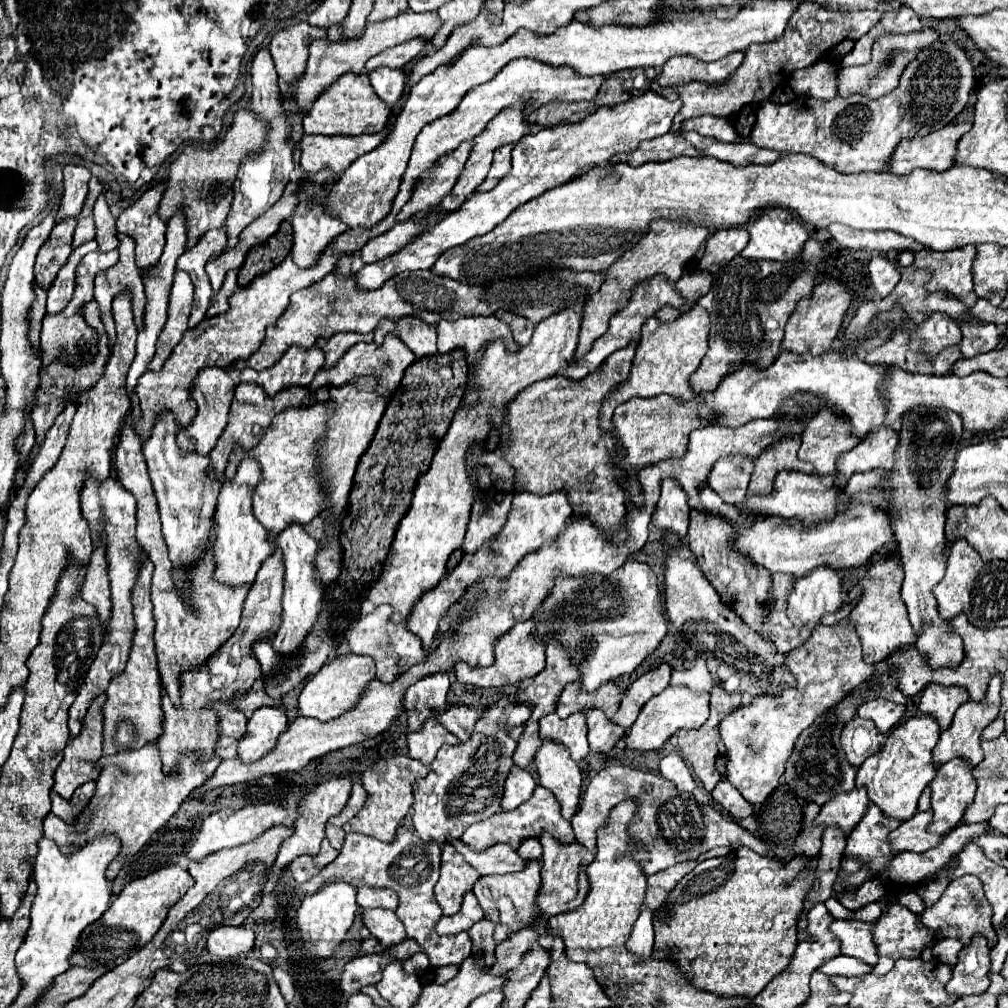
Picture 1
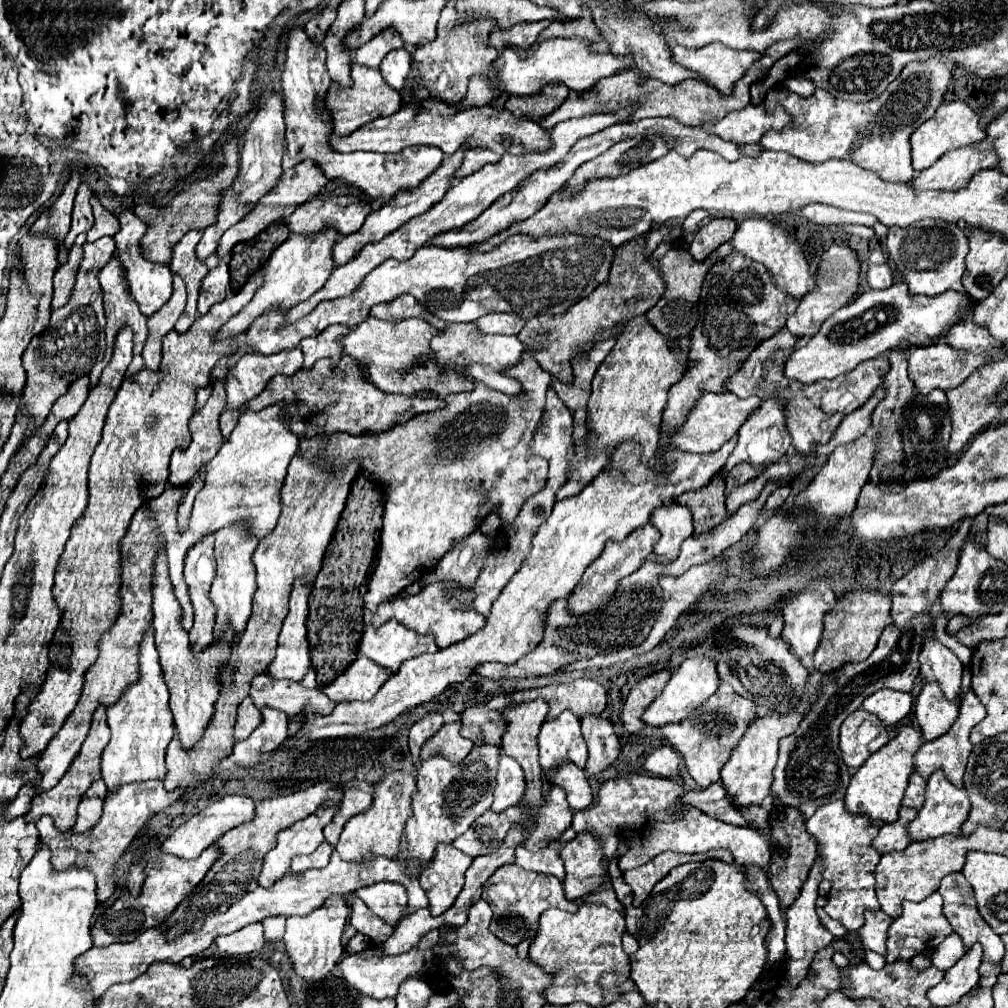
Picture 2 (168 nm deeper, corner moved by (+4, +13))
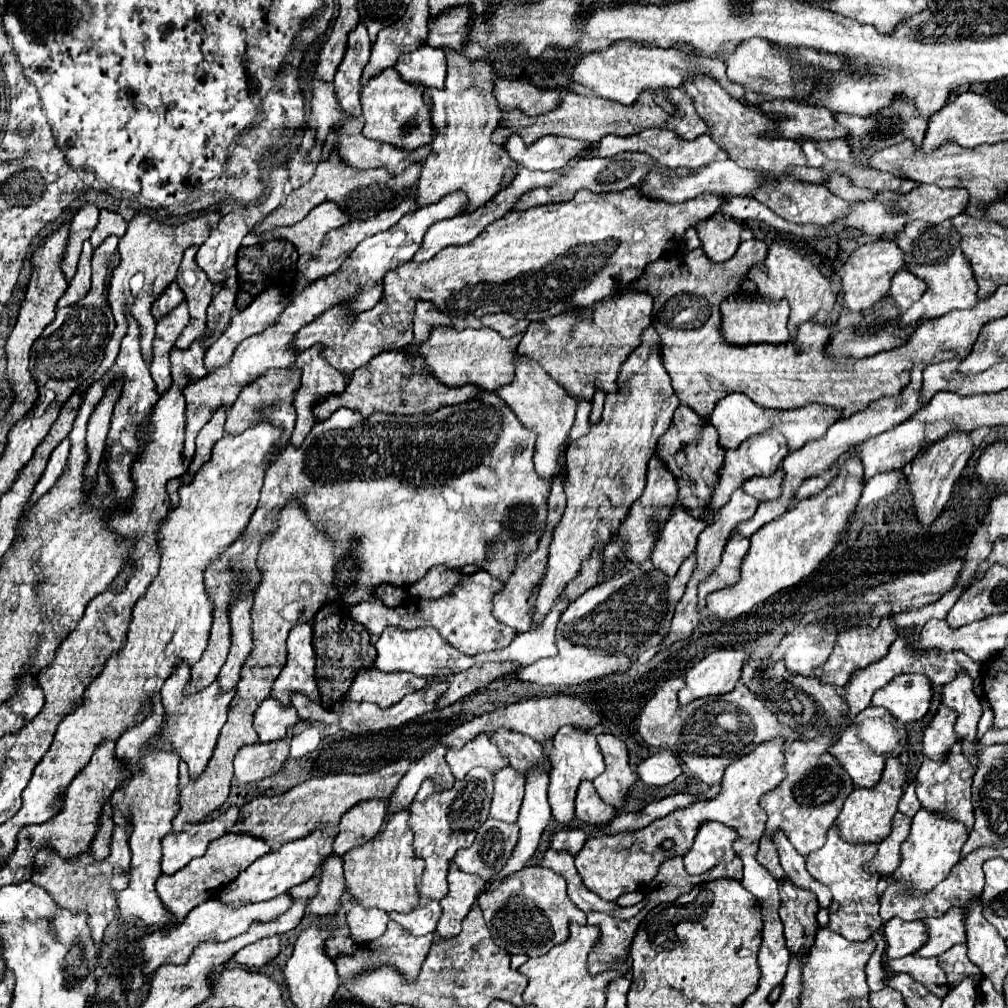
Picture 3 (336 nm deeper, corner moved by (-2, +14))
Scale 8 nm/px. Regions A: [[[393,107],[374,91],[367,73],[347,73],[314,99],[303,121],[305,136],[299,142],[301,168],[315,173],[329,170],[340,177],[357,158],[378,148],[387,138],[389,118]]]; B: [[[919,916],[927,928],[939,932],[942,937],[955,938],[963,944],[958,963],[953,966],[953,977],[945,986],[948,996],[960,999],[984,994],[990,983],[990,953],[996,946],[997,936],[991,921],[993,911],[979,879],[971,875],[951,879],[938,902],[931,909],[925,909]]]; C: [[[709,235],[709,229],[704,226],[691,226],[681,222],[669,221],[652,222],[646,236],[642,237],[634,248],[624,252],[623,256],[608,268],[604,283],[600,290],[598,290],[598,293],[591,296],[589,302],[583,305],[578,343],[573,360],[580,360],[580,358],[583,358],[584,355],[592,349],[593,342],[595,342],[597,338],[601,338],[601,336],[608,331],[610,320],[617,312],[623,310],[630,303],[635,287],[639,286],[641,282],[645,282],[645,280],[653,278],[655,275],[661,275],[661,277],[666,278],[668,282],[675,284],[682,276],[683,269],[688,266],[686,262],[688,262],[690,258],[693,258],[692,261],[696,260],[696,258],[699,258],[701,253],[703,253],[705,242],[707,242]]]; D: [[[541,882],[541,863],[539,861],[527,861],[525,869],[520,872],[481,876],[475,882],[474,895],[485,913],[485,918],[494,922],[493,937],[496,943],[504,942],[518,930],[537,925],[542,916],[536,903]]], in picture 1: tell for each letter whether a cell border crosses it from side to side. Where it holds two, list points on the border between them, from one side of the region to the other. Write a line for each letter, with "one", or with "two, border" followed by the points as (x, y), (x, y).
A: two, border (385, 130), (362, 133), (360, 135), (305, 135)
B: two, border (963, 946), (978, 934), (986, 940), (987, 946), (990, 949)
C: one
D: one

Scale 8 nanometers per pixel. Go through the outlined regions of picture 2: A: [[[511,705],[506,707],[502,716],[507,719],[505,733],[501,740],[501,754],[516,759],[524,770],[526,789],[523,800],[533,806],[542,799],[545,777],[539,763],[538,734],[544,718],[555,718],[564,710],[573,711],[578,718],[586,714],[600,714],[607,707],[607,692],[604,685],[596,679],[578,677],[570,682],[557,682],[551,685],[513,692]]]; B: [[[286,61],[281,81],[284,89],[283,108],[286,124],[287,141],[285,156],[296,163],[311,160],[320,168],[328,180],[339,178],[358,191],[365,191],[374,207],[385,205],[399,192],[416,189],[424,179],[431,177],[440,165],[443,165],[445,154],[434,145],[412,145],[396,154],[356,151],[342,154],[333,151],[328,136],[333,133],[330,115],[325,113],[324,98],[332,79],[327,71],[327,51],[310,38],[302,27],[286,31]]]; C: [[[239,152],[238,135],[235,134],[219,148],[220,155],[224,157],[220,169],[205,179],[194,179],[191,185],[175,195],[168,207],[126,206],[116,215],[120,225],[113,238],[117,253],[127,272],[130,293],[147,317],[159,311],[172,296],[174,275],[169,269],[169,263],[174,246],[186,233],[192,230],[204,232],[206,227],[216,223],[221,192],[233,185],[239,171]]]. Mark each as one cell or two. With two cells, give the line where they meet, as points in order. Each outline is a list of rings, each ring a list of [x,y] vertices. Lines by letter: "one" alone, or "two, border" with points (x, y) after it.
A: two, border (511, 705), (542, 697), (548, 705), (547, 715)
B: one
C: two, border (132, 206), (132, 209), (148, 226), (140, 241), (141, 251), (152, 261), (168, 264)

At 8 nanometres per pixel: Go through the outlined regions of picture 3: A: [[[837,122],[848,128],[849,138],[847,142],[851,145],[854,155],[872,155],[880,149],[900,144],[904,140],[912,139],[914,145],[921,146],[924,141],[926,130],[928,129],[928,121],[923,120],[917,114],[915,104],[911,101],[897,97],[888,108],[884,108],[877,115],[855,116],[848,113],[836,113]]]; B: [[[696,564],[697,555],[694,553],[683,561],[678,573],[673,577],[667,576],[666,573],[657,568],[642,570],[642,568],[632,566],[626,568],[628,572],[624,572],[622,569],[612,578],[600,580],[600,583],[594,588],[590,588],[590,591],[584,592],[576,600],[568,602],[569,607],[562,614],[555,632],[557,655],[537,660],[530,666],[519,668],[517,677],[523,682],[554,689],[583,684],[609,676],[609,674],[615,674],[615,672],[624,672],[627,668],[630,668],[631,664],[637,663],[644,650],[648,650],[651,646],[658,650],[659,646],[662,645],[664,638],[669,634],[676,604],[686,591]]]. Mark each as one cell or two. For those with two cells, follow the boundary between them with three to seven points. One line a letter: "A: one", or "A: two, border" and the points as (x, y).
A: one
B: one

